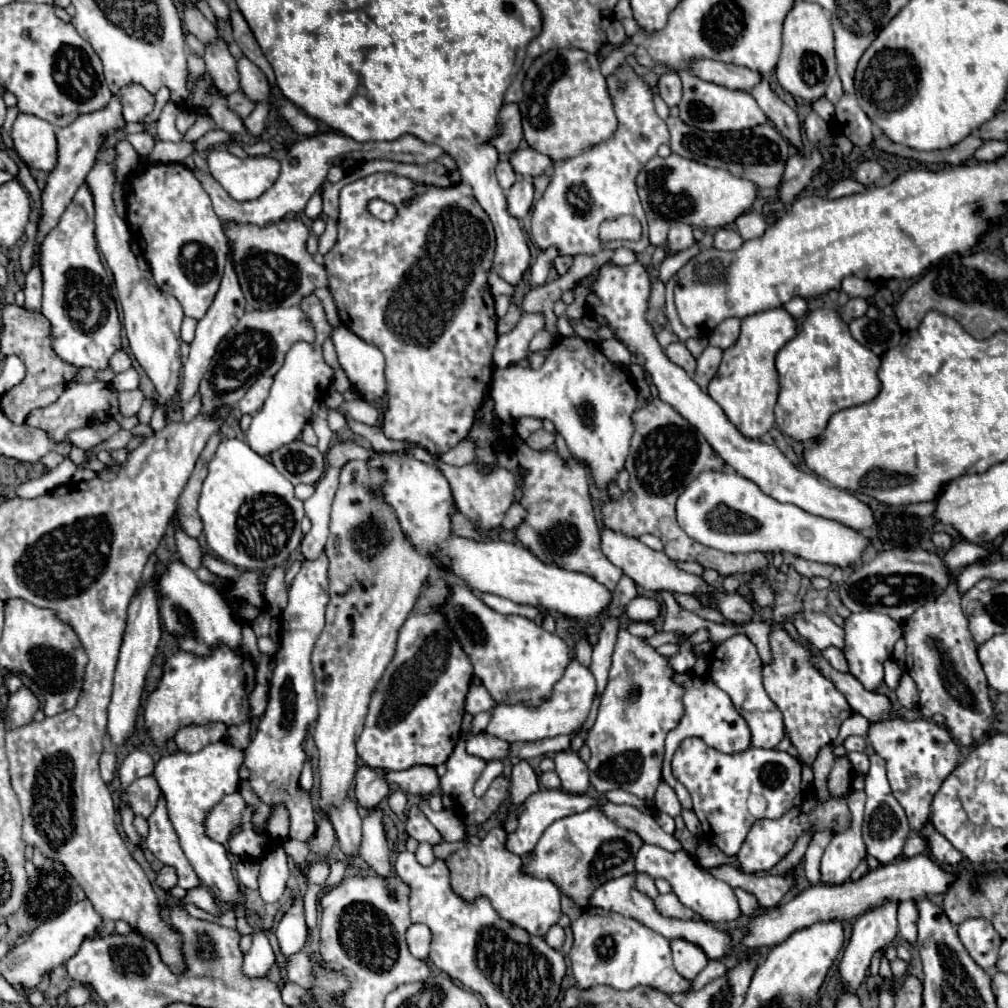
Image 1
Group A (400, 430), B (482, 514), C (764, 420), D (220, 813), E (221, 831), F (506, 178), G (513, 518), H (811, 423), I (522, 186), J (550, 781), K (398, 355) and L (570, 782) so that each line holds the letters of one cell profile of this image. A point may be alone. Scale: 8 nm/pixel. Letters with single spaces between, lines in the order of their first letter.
A K
B
C
D E
F
G
H
I
J
L

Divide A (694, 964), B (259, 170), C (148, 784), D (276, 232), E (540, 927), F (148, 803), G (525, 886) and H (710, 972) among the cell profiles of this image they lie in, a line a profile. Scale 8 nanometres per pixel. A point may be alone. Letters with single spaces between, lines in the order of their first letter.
A
B
C F
D
E G
H

